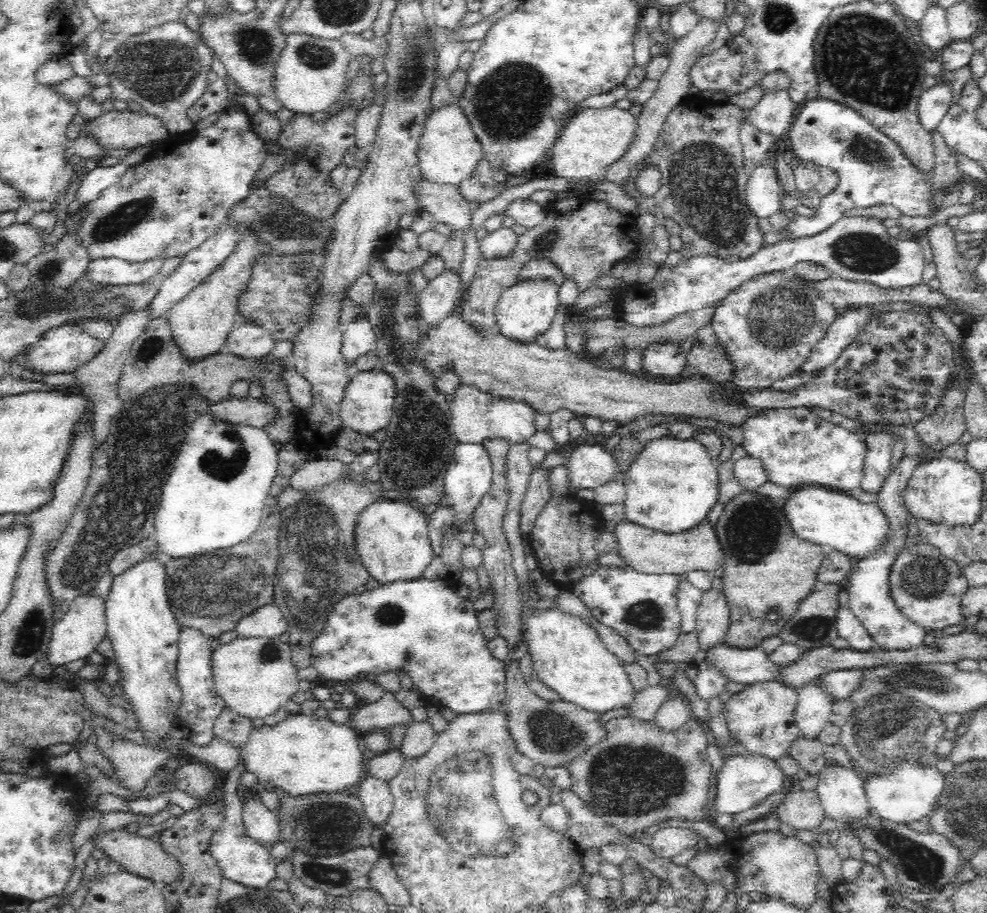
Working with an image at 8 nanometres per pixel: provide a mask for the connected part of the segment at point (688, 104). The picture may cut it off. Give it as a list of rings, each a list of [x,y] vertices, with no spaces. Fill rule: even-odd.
[[[697,93],[689,95],[667,116],[652,152],[632,166],[628,183],[622,187],[638,203],[640,214],[652,212],[658,218],[671,219],[680,225],[683,244],[680,253],[686,259],[710,255],[723,259],[733,256],[746,260],[764,248],[764,233],[760,231],[759,220],[750,211],[745,198],[749,176],[745,169],[746,158],[743,156],[743,145],[738,133],[738,123],[744,115],[748,115],[748,111],[730,103],[715,103],[699,97]],[[649,167],[658,170],[662,175],[661,187],[654,194],[644,195],[638,190],[636,182],[638,176]]]

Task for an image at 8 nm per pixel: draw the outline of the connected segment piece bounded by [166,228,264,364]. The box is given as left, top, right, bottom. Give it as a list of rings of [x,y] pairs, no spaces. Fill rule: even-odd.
[[[241,228],[238,248],[227,262],[224,262],[223,266],[220,266],[204,284],[187,294],[166,312],[172,340],[186,362],[194,364],[212,354],[225,351],[225,342],[238,320],[235,298],[242,287],[246,286],[252,263],[258,255],[264,254],[262,250],[255,236],[249,230]]]

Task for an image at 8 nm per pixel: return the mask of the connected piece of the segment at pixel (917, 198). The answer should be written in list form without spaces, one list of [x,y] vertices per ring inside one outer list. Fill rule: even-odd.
[[[818,97],[806,101],[801,105],[796,113],[795,120],[791,123],[788,136],[796,155],[796,160],[808,161],[820,168],[828,168],[838,176],[836,188],[822,196],[822,202],[816,208],[815,215],[812,217],[797,216],[794,223],[782,230],[782,236],[791,241],[797,238],[808,238],[824,232],[826,228],[832,227],[846,217],[848,210],[864,210],[864,208],[874,208],[874,206],[892,206],[903,216],[932,216],[936,214],[936,198],[938,191],[935,189],[935,171],[921,170],[915,166],[905,151],[886,134],[883,134],[877,127],[872,126],[865,118],[862,118],[855,110],[849,106],[830,102],[830,99]]]

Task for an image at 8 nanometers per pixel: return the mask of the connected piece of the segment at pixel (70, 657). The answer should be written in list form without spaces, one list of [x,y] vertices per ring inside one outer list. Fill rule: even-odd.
[[[92,590],[79,594],[70,604],[64,618],[56,622],[48,650],[48,664],[52,667],[64,666],[68,663],[86,659],[102,644],[107,636],[107,620],[105,614],[106,599],[96,596]]]

